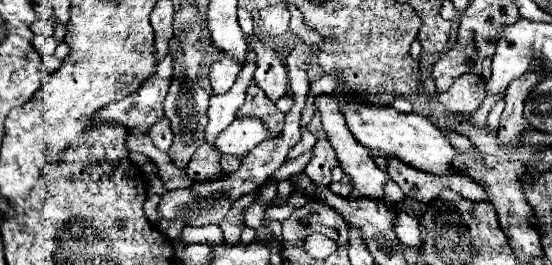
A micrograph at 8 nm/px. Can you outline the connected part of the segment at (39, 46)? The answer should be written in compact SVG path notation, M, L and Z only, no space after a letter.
M35 35L32 43L36 50L44 55L53 55L59 44L53 37L45 37L42 35Z

